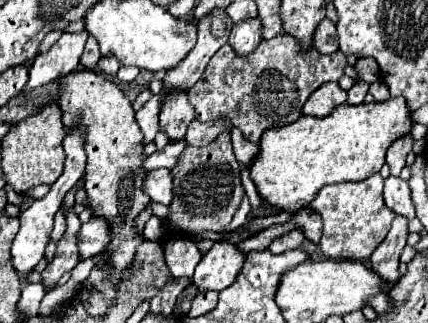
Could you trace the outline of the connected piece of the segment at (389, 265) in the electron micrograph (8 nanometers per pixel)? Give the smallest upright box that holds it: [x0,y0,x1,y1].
[369,215,409,285]

